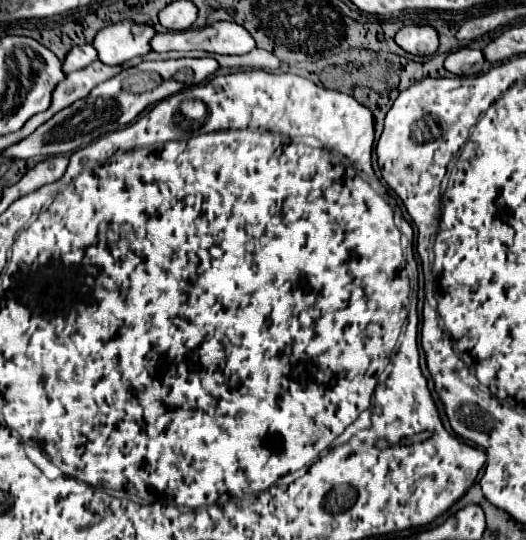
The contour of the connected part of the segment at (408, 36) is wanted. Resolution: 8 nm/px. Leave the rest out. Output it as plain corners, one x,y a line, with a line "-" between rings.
404,26
396,32
394,42
402,50
420,56
428,56
438,50
438,34
430,26

